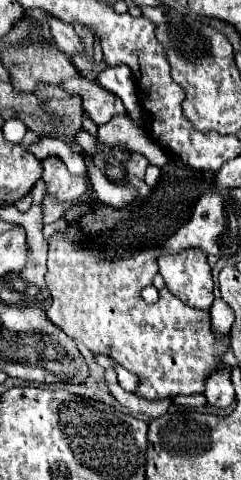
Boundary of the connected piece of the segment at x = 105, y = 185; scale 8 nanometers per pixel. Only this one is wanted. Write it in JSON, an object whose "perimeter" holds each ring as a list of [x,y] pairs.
{"perimeter":[[[90,172],[90,178],[92,178],[92,184],[94,184],[94,190],[96,190],[96,196],[110,204],[110,206],[126,206],[134,200],[134,196],[130,194],[128,188],[112,188],[112,184],[102,176],[102,174],[94,174]]]}

